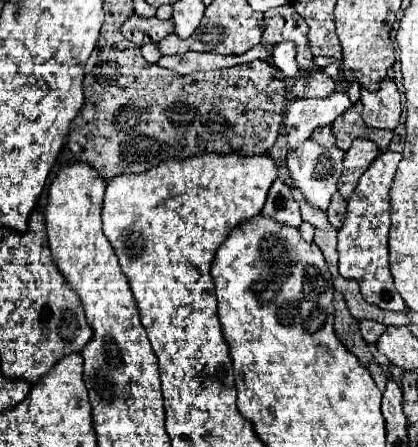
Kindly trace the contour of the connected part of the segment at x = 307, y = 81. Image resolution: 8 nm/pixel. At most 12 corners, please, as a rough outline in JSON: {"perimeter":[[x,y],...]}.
{"perimeter":[[323,70],[301,74],[291,94],[297,98],[325,98],[335,92]]}

